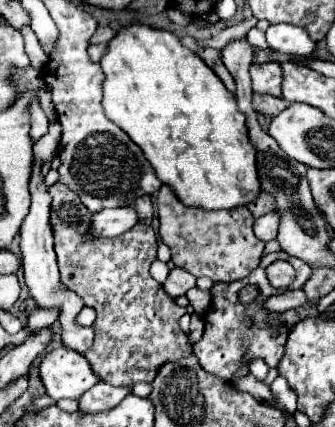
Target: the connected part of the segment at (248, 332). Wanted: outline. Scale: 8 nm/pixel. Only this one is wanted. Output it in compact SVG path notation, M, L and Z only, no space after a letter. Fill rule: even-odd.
M278 251L278 253L270 253L270 255L264 255L260 265L248 275L244 277L242 281L234 281L230 285L224 285L224 283L216 283L212 287L212 293L214 293L214 301L206 313L206 331L204 331L204 337L202 341L198 341L194 345L194 355L198 357L198 363L204 371L216 375L216 377L222 377L224 381L230 381L234 377L234 373L242 367L242 365L248 365L250 359L254 357L262 357L266 359L268 367L276 367L280 357L282 357L282 351L284 351L284 345L286 345L286 339L288 339L288 331L278 327L278 325L266 325L264 319L266 315L270 315L268 311L262 311L260 305L242 305L240 299L238 299L238 293L242 287L246 285L256 285L258 287L258 295L260 299L266 299L270 295L276 295L280 293L280 289L274 289L266 277L266 267L272 265L274 261L278 259L286 259L294 271L296 271L296 279L294 283L288 287L288 289L302 289L302 285L306 283L306 277L310 277L310 265L304 263L304 261L298 261L296 257L284 253L284 251ZM272 329L280 329L280 335L274 339L270 337L270 331Z

